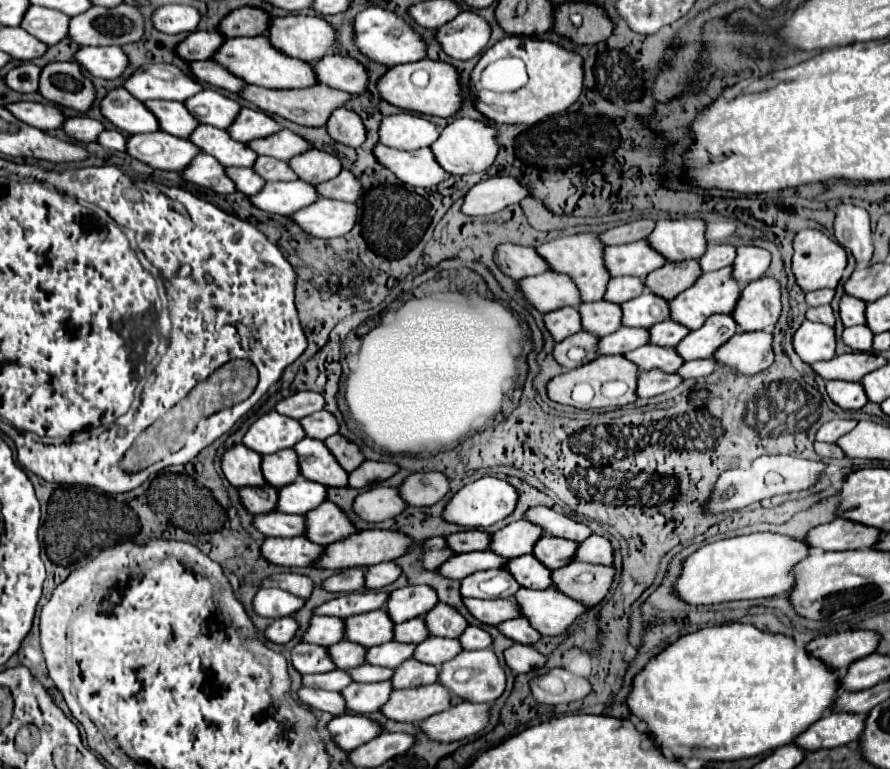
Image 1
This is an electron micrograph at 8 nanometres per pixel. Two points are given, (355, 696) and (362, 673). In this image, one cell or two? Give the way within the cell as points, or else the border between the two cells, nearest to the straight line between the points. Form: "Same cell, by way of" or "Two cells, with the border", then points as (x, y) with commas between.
Two cells, with the border (353, 681), (359, 683), (374, 683), (381, 682), (384, 680), (391, 680)

